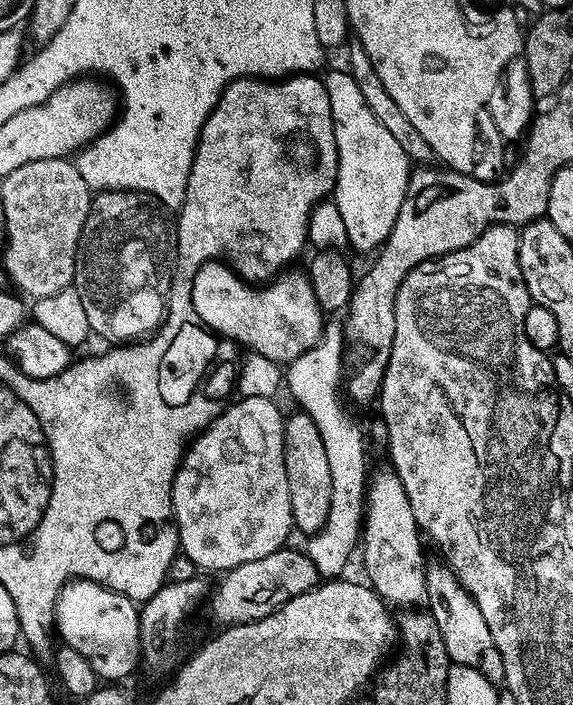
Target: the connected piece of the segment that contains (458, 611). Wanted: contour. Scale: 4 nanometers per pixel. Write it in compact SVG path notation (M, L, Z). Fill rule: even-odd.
M440 562L434 565L431 563L425 572L428 610L438 622L449 661L478 670L492 684L501 685L505 678L505 663L502 662L498 648L494 646L493 635L490 634L490 628L482 615L482 610L478 609L478 604L447 565Z

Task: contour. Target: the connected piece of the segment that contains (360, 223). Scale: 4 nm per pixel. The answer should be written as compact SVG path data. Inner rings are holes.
M353 82L346 84L342 90L342 101L337 101L336 113L332 115L335 146L338 150L338 174L332 195L336 204L321 202L312 209L312 217L308 219L308 239L313 245L320 244L316 246L324 250L343 249L343 244L348 240L358 252L368 252L372 249L375 251L387 240L397 220L398 210L401 209L408 185L410 161L398 145L398 141L368 108L358 86Z

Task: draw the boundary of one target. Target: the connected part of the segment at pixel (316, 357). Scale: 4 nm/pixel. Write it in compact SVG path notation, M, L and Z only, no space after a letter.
M325 331L309 352L302 353L286 368L286 392L288 388L289 394L300 403L297 405L308 412L310 418L314 418L318 434L322 434L322 446L326 446L326 459L330 462L330 518L326 520L326 526L322 526L322 530L306 540L308 557L310 562L314 562L317 577L320 578L343 577L344 567L347 566L352 551L355 548L357 551L361 543L366 481L370 476L368 460L364 457L364 436L340 401L342 377L346 372L346 361L343 357L345 343L343 331Z

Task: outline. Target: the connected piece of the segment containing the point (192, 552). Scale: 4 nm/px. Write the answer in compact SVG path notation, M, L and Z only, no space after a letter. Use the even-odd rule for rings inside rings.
M244 398L231 403L224 413L215 420L209 428L205 428L199 436L193 439L190 447L185 451L184 459L180 462L180 469L172 483L172 518L176 522L176 529L180 535L180 548L197 564L197 569L207 570L209 573L223 574L230 568L236 568L246 562L254 562L258 558L266 558L266 554L274 554L279 548L289 543L288 535L293 535L294 525L290 510L290 486L286 482L286 466L284 465L284 414L275 405L273 399Z

